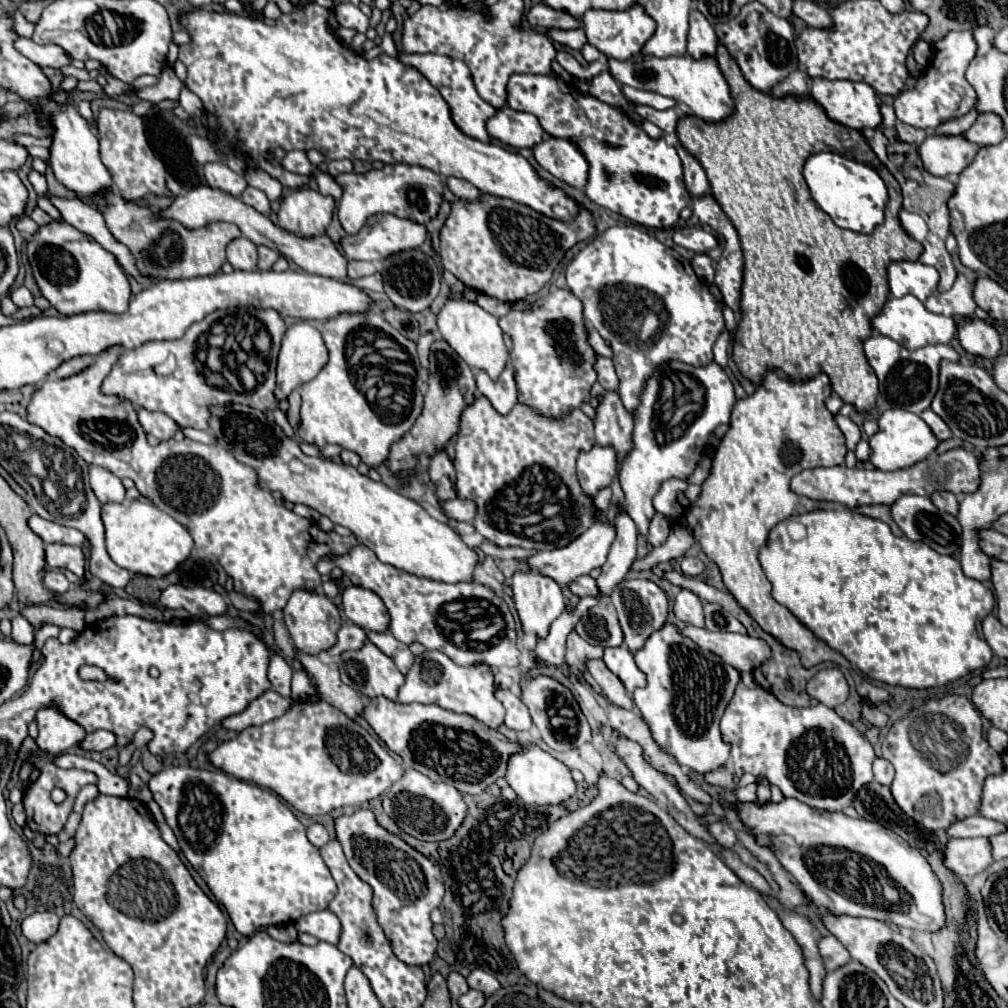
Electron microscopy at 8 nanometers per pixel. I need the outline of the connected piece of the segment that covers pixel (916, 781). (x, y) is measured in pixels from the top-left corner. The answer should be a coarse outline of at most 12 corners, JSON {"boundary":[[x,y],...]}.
{"boundary":[[966,696],[914,708],[882,742],[896,804],[946,830],[1004,770]]}

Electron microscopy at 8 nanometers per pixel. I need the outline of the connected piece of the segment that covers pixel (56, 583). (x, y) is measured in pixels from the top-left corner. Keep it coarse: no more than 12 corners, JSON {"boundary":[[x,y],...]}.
{"boundary":[[60,570],[46,572],[44,584],[52,592],[68,592],[68,578]]}

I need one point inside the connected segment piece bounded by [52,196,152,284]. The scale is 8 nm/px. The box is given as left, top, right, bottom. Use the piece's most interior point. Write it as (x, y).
(76, 212)

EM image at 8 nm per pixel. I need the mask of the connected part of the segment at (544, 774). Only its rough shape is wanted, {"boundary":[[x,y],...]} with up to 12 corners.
{"boundary":[[538,748],[510,756],[506,782],[524,804],[560,804],[570,770]]}

